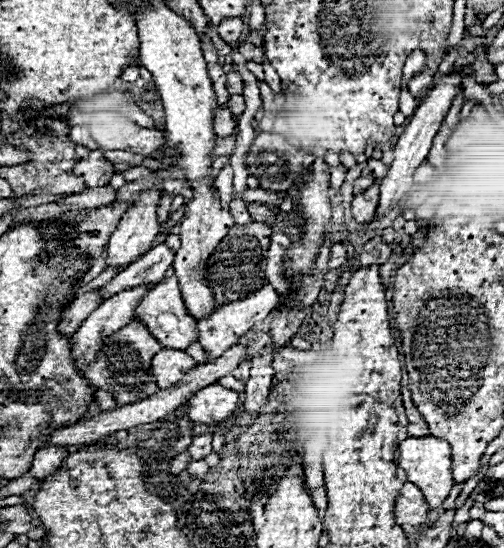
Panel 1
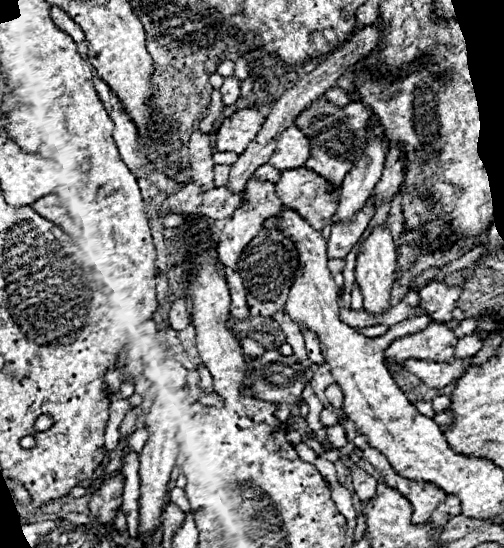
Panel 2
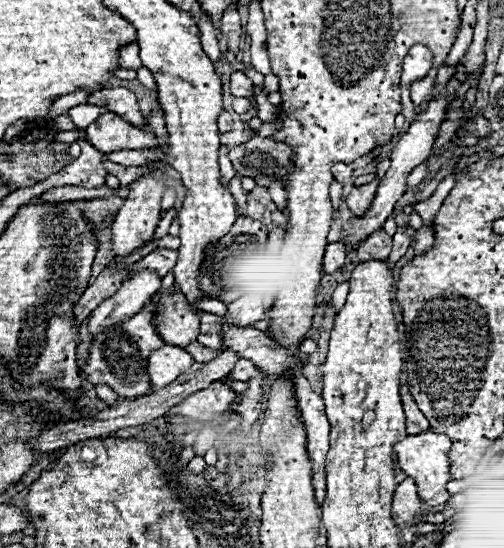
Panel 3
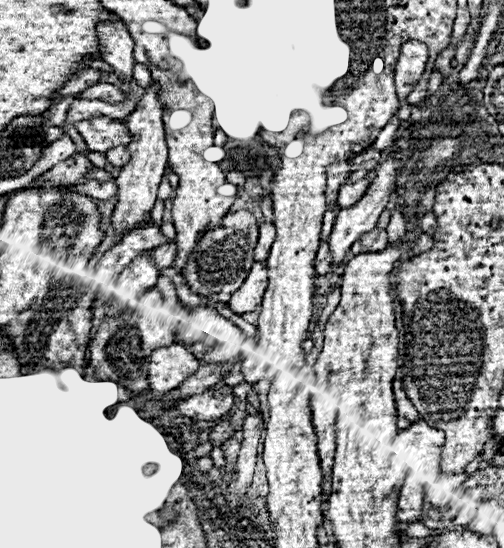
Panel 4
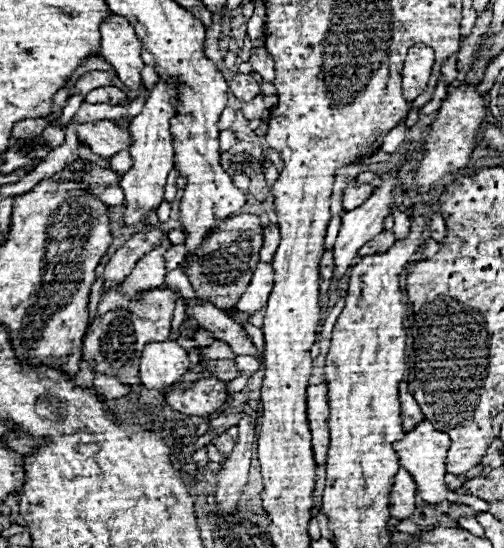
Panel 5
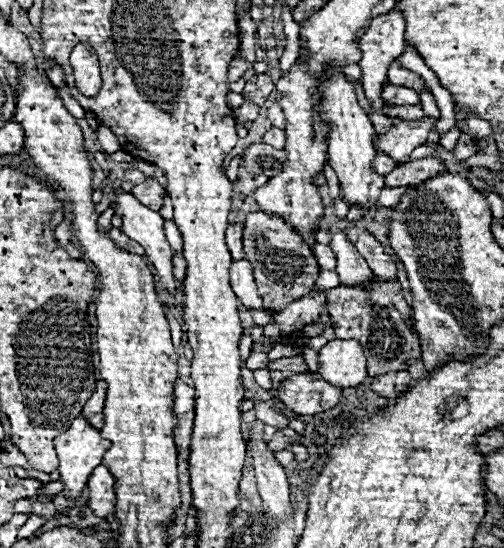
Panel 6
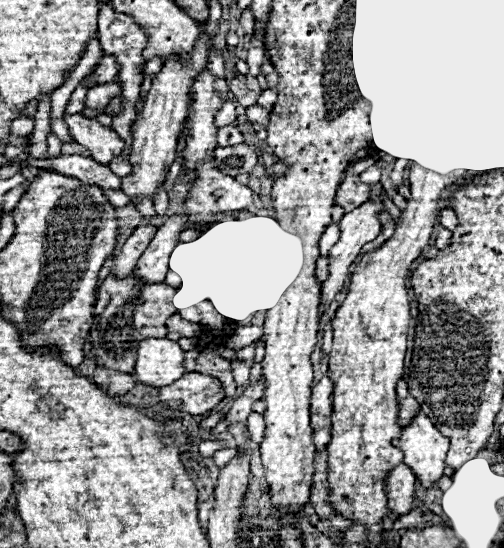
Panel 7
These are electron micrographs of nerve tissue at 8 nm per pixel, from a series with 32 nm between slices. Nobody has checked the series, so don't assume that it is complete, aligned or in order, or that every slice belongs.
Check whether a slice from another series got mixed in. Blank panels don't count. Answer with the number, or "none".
none

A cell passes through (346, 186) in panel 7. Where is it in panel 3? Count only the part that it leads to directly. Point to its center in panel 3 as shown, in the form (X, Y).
(359, 200)

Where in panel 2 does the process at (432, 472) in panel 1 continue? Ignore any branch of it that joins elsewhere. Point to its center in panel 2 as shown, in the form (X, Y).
(25, 179)

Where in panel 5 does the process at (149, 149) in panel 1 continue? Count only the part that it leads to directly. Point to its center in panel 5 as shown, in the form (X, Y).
(104, 139)

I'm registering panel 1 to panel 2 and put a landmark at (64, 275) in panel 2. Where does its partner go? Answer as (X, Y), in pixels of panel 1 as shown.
(426, 354)

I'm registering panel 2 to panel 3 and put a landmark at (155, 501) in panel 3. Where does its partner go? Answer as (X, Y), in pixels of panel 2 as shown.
(251, 19)

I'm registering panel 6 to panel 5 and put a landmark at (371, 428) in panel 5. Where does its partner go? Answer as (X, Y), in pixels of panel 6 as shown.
(132, 428)

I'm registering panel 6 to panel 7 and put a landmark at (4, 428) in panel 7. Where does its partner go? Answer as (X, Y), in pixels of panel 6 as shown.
(499, 428)

